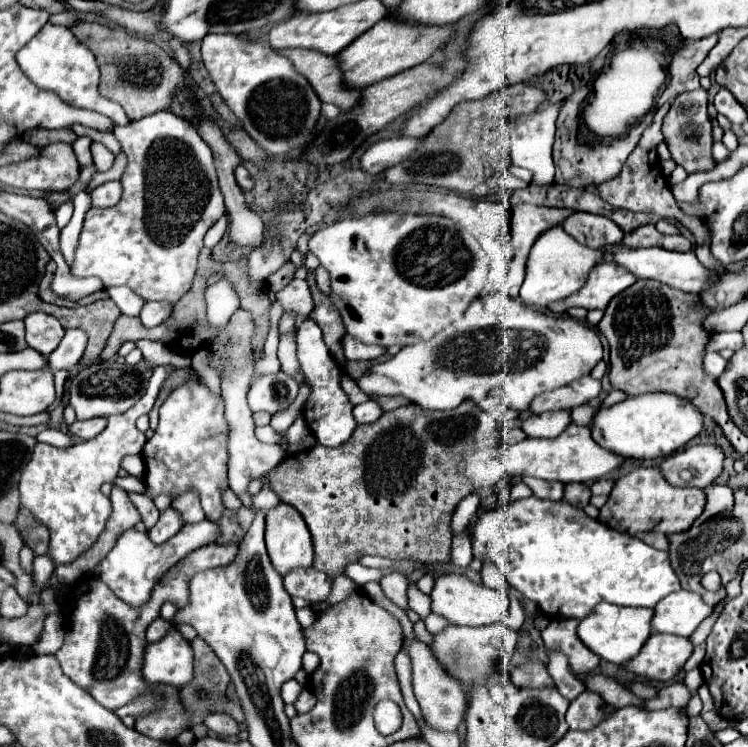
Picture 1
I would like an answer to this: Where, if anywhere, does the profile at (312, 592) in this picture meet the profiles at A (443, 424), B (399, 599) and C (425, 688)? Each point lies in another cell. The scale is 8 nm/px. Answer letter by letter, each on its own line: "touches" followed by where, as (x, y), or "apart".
A: touches (323, 572)
B: apart
C: apart

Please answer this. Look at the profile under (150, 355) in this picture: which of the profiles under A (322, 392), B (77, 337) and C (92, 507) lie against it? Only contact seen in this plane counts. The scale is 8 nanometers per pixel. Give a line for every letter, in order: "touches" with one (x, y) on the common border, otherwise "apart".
A: apart
B: apart
C: touches (164, 365)

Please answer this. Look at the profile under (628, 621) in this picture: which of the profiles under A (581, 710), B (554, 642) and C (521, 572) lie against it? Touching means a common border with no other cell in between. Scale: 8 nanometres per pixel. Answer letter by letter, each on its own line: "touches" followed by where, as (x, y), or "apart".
A: apart
B: touches (583, 643)
C: touches (615, 605)

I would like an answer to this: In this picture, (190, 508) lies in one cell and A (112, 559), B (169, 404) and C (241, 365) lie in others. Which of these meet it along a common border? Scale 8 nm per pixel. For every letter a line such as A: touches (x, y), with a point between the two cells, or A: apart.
A: touches (194, 522)
B: touches (198, 496)
C: apart

